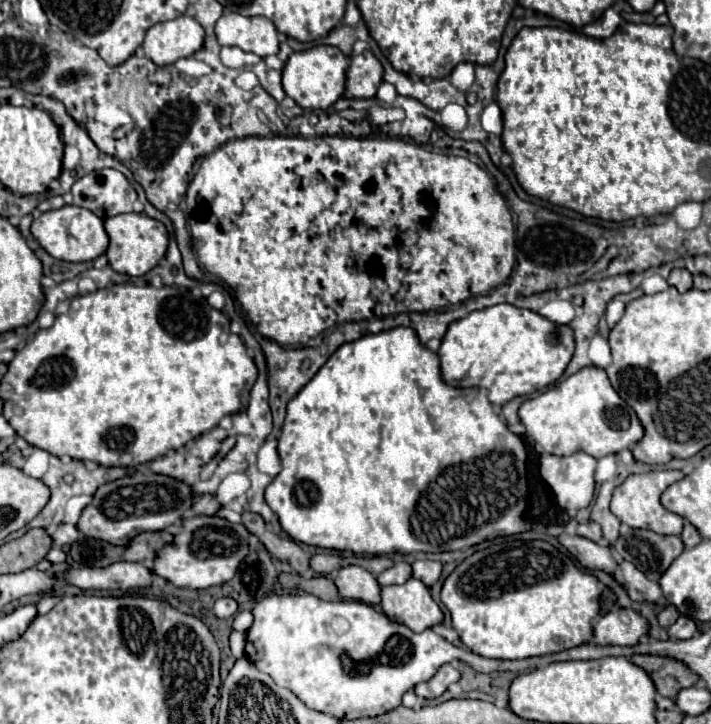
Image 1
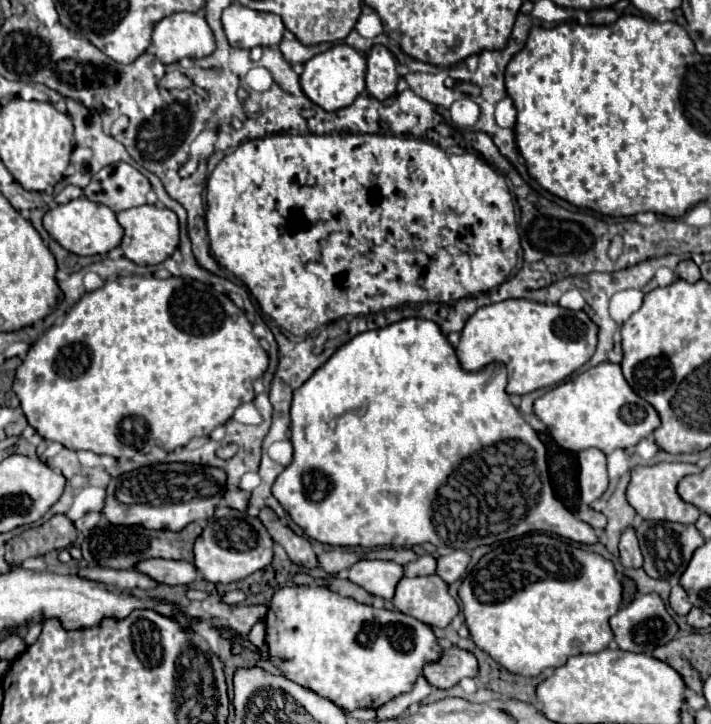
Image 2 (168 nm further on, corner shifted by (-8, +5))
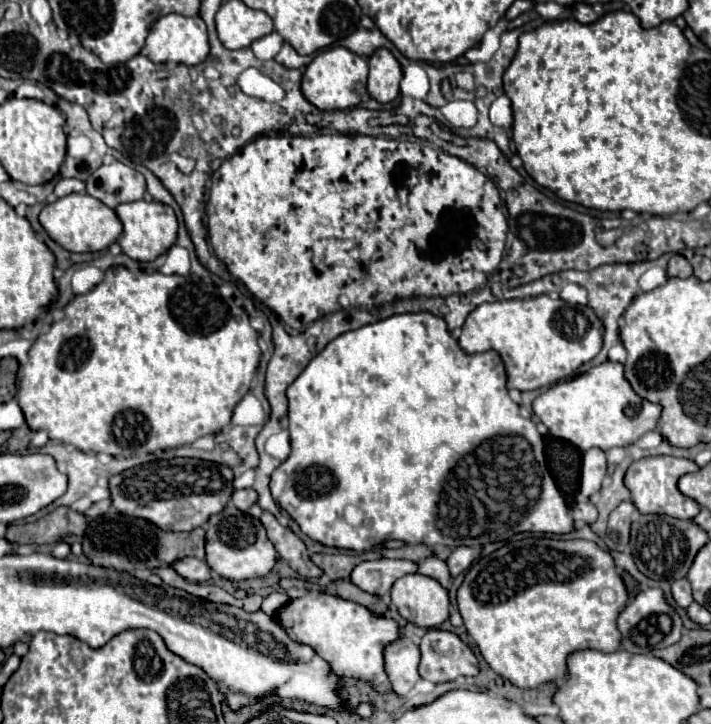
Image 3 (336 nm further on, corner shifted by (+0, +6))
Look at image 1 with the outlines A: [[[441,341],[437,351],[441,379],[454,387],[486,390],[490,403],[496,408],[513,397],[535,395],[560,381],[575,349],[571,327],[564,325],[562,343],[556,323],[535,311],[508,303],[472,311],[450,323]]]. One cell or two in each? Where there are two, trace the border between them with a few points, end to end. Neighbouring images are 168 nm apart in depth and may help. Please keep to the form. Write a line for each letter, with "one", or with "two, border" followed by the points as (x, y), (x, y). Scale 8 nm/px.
A: one

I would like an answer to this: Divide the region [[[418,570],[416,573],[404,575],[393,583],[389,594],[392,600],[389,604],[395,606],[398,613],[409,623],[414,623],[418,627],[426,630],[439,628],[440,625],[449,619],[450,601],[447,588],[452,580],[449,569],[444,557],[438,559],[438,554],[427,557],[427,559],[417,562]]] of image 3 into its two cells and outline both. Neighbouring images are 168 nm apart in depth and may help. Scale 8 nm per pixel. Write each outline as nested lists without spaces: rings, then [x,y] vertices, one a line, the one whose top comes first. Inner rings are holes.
[[[435,554],[432,557],[430,556],[427,559],[421,560],[421,562],[417,562],[417,567],[418,574],[427,575],[428,577],[432,577],[432,579],[436,579],[445,588],[450,586],[452,578],[444,557],[441,556],[441,559],[438,559],[438,554]]]
[[[416,573],[404,575],[393,583],[389,604],[409,623],[426,630],[439,628],[449,619],[447,588],[436,579]]]

